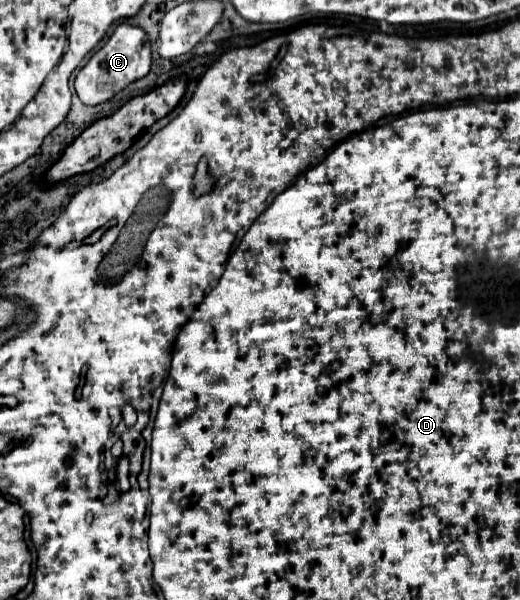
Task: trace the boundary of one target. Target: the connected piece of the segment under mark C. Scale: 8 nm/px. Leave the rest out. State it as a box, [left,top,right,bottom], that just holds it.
[75,23,151,105]

